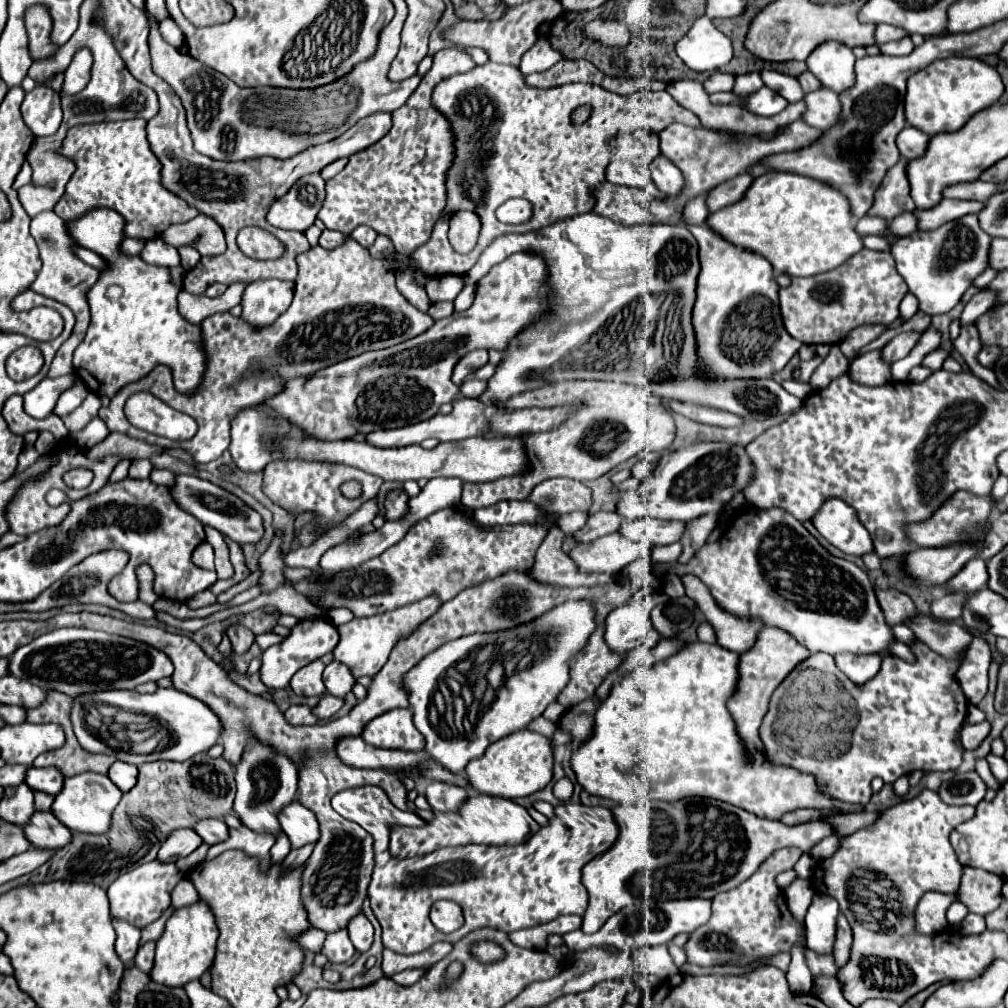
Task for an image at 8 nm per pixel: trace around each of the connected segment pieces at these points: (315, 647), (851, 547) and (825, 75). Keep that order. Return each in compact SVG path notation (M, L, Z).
M303 618L297 622L297 626L291 628L291 632L275 646L269 646L263 652L263 662L261 662L261 680L273 688L273 690L281 690L289 686L289 680L293 678L293 674L297 670L301 670L303 666L307 666L313 660L319 660L321 656L325 656L327 652L333 652L333 648L339 644L339 632L337 628L329 622L329 618Z
M833 498L825 502L821 514L813 518L813 526L827 542L831 542L845 554L863 556L873 552L873 542L869 532L865 530L865 526L861 526L861 522L857 522L853 508L845 506L845 502L841 500Z
M827 42L807 58L807 66L825 88L841 94L855 84L855 60L851 48Z

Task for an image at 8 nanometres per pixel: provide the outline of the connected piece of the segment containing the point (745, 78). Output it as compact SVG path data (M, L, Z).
M743 74L743 76L737 76L735 90L737 90L737 94L745 96L745 94L753 92L751 86L757 86L757 82L759 82L759 74Z

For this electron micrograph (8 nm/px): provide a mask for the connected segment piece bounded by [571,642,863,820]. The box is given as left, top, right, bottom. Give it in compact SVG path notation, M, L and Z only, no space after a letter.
M693 642L685 644L677 654L657 662L649 671L635 669L625 674L621 682L611 688L607 700L597 708L593 738L581 742L571 756L571 768L581 788L593 796L615 802L637 802L639 798L673 802L687 796L707 796L769 820L779 820L785 812L797 808L833 808L845 814L861 812L863 806L859 804L843 804L825 798L825 794L813 786L809 774L769 764L763 750L757 754L757 760L751 760L753 754L741 744L741 738L735 732L735 722L725 706L737 686L737 662L739 654L733 654L719 644Z

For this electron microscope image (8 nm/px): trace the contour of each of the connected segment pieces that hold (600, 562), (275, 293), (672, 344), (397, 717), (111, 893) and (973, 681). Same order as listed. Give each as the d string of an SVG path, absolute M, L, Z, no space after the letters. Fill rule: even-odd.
M619 532L577 546L569 556L585 572L619 572L641 554L641 546Z
M257 280L253 284L247 286L245 290L245 298L241 300L243 306L243 318L253 322L255 326L269 326L271 322L275 322L279 318L279 314L283 314L291 304L291 282L285 280Z
M587 212L587 214L577 214L573 218L563 218L563 220L557 220L545 228L539 228L535 232L525 232L525 234L505 234L505 236L499 236L495 238L485 250L483 254L479 256L477 263L469 270L465 275L465 281L467 284L477 284L477 282L486 275L492 266L495 266L497 262L505 260L507 256L515 254L515 252L521 252L521 250L533 250L537 254L541 254L551 270L551 276L549 276L549 282L551 282L551 288L553 288L553 296L555 296L555 302L553 302L553 314L549 320L545 320L547 326L543 326L543 320L537 322L535 326L531 326L529 330L525 330L523 334L517 336L517 340L509 346L509 350L505 352L505 358L503 362L497 366L497 372L495 376L489 380L489 386L487 386L487 392L483 394L483 402L489 404L489 406L503 406L503 402L507 402L513 394L519 394L519 392L525 392L525 390L533 390L537 386L543 386L547 382L547 378L551 376L553 380L551 382L559 382L559 380L615 380L615 382L629 382L629 384L637 384L637 378L639 376L645 376L649 374L649 370L653 370L655 374L655 364L659 362L659 384L663 382L663 398L669 398L669 400L685 400L685 402L693 402L693 404L703 404L703 406L711 406L711 408L721 408L725 412L733 412L745 420L765 420L769 416L775 416L775 414L789 414L797 408L801 408L801 400L793 394L789 394L781 384L777 384L773 378L745 378L745 380L723 380L723 378L711 378L709 374L705 374L703 370L703 364L701 364L701 358L697 354L697 340L695 340L695 352L693 352L693 304L695 304L695 286L697 286L697 276L699 276L699 258L697 258L697 240L693 238L693 234L685 228L685 226L663 226L663 224L643 224L643 226L621 226L613 220L607 220L595 212ZM645 300L651 300L651 304L647 306ZM661 306L663 306L663 338L661 338Z
M389 710L377 718L373 718L361 732L361 738L375 748L389 750L407 750L407 752L423 752L425 738L413 726L411 710Z
M159 860L141 864L139 868L121 874L107 890L111 914L115 918L125 918L127 922L131 922L137 928L145 928L147 924L155 922L169 908L169 904L171 904L169 894L179 882L179 878L181 878L181 872L175 868L175 864L167 864L167 862L159 862Z
M975 636L967 656L957 670L957 680L971 704L979 704L987 694L987 668L991 664L991 648L985 638Z

